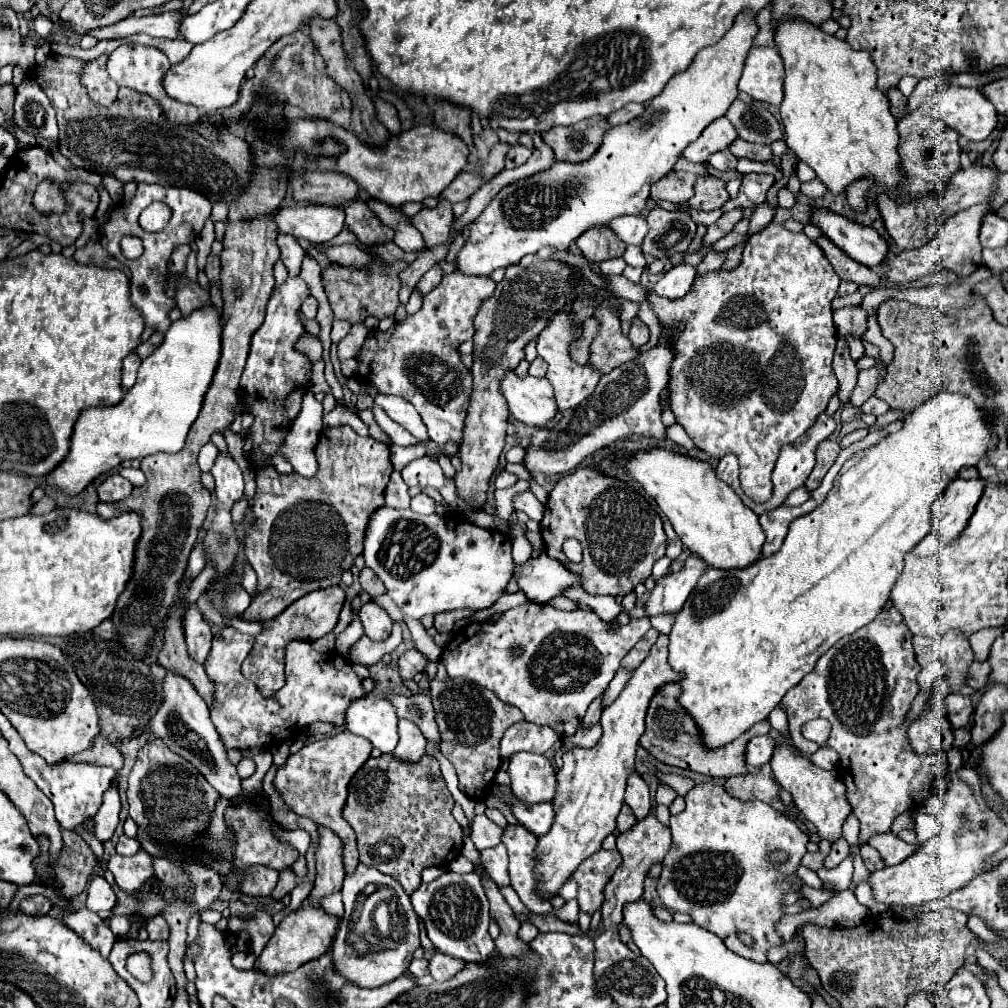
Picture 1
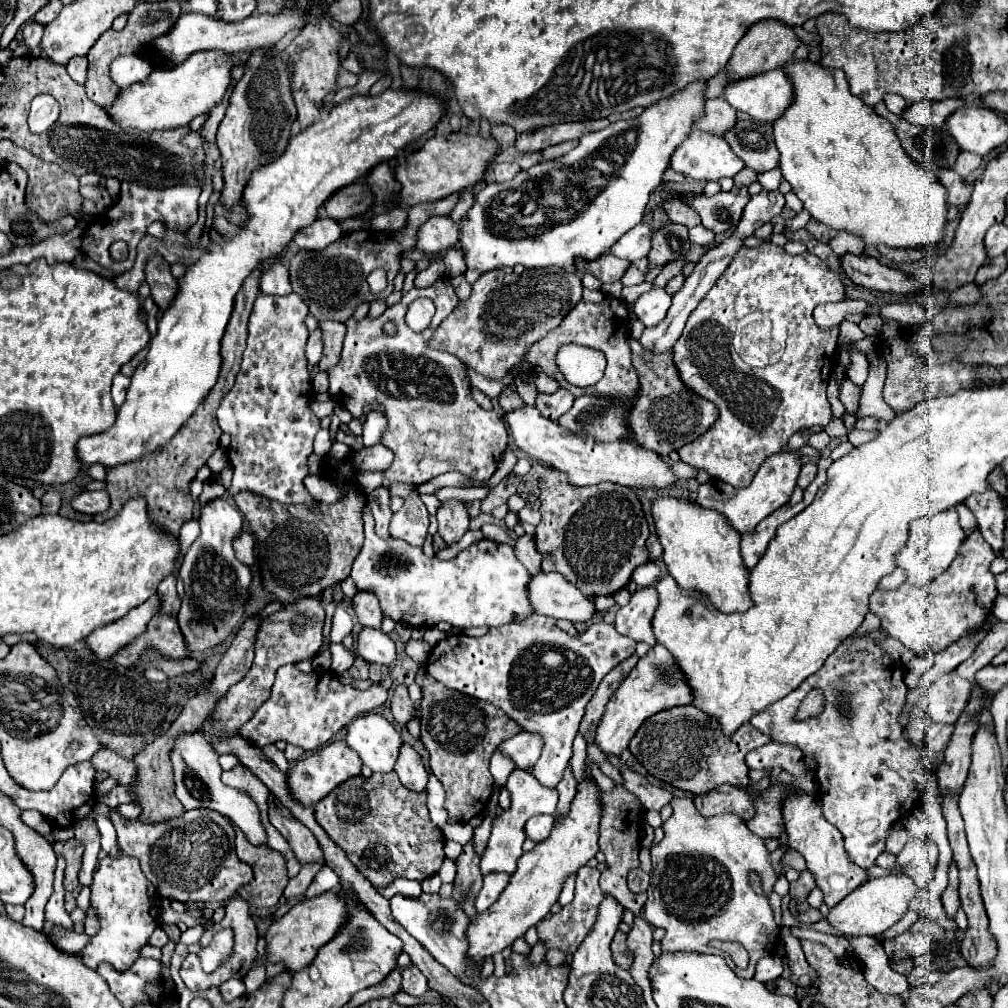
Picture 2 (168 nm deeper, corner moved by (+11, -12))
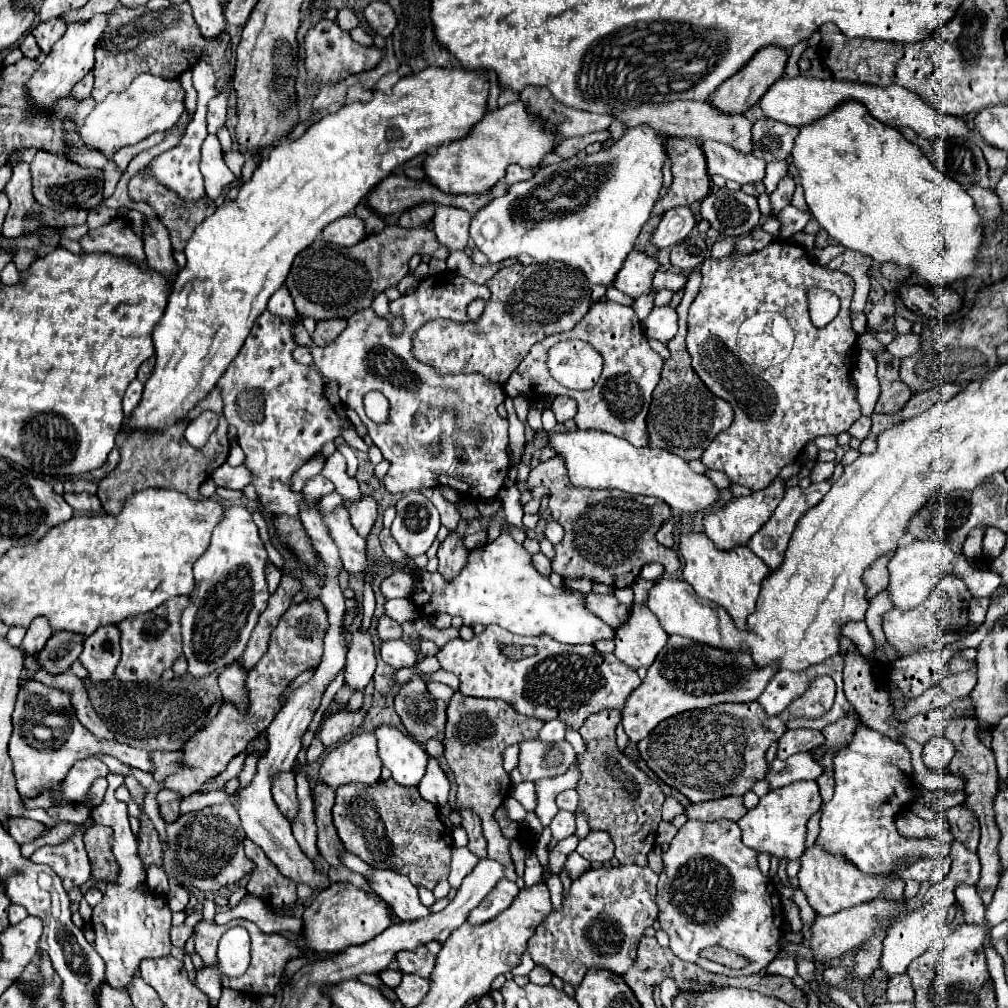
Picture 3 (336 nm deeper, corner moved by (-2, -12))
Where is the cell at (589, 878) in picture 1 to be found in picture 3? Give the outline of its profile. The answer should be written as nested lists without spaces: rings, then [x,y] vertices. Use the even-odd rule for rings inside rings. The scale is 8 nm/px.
[[[612,866],[612,868],[590,868],[588,872],[584,872],[580,878],[576,878],[576,880],[572,880],[572,884],[570,884],[570,890],[568,890],[568,896],[566,896],[566,892],[564,892],[564,896],[562,896],[562,908],[560,910],[552,910],[542,922],[540,922],[540,926],[536,928],[536,932],[534,932],[534,936],[528,940],[528,954],[532,956],[532,960],[538,964],[538,966],[544,966],[544,968],[548,968],[554,976],[558,976],[558,978],[562,978],[564,982],[568,982],[568,984],[572,984],[574,988],[582,982],[582,978],[584,978],[584,974],[586,974],[586,970],[602,970],[602,968],[606,968],[608,972],[614,972],[614,974],[618,974],[618,976],[624,976],[626,974],[626,970],[630,968],[630,964],[634,962],[634,958],[636,958],[636,950],[638,950],[638,940],[644,936],[644,930],[646,928],[650,928],[652,924],[654,924],[654,920],[658,918],[658,906],[656,906],[656,882],[658,882],[658,876],[648,868],[648,866]]]

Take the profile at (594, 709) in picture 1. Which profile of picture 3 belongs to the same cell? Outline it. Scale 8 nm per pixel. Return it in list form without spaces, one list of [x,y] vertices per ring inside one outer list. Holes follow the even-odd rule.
[[[570,836],[562,842],[558,842],[552,850],[550,850],[550,856],[548,856],[548,872],[550,874],[560,874],[562,868],[564,868],[564,862],[568,858],[570,852],[574,852],[578,846],[578,838],[576,836]]]

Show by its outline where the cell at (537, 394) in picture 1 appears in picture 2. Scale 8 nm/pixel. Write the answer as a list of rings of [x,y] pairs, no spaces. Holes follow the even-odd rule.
[[[523,404],[517,410],[511,410],[505,414],[505,420],[509,424],[509,430],[513,434],[513,442],[515,446],[519,446],[523,452],[527,452],[533,458],[545,460],[549,466],[567,472],[569,474],[569,482],[575,486],[591,486],[591,484],[599,484],[599,482],[617,482],[623,486],[649,486],[655,490],[661,490],[665,486],[671,486],[677,478],[673,476],[673,472],[667,468],[665,462],[659,460],[659,456],[655,452],[649,452],[641,446],[635,444],[599,444],[593,438],[583,438],[583,436],[575,436],[569,430],[565,430],[563,426],[559,426],[557,422],[541,416],[541,412],[537,412],[535,406]]]

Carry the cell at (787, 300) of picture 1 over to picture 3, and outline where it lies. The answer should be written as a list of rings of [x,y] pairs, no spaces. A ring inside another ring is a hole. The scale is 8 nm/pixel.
[[[772,242],[760,252],[738,258],[708,258],[700,272],[702,284],[688,310],[686,348],[692,356],[694,372],[714,396],[728,400],[734,410],[732,426],[710,442],[702,454],[702,464],[708,470],[724,472],[734,484],[762,490],[786,464],[796,460],[810,440],[824,434],[838,436],[860,418],[860,404],[850,376],[858,338],[850,328],[854,280],[844,272],[814,264],[800,246],[790,242]],[[814,286],[830,290],[840,298],[836,320],[824,328],[812,326],[806,306],[806,292]]]

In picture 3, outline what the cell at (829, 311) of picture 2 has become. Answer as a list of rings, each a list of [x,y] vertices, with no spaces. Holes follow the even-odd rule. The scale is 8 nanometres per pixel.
[[[810,288],[808,308],[810,308],[812,324],[822,328],[822,326],[830,324],[836,318],[840,302],[838,302],[838,296],[834,296],[832,292],[826,292],[822,288]]]

